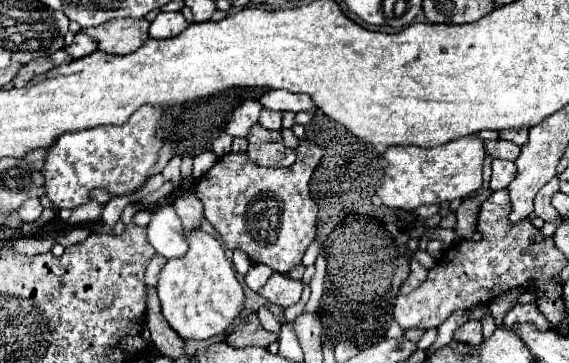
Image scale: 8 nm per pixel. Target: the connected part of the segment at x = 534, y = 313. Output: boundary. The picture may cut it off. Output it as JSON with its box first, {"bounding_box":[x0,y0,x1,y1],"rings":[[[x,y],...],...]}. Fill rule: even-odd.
{"bounding_box":[503,302,551,330],"rings":[[[535,302],[513,306],[513,308],[507,312],[505,320],[503,320],[503,324],[505,324],[507,328],[509,328],[511,324],[517,324],[517,322],[533,322],[539,330],[549,330],[549,328],[551,328],[551,324],[547,324],[545,316],[541,314],[541,310],[537,308]]]}

